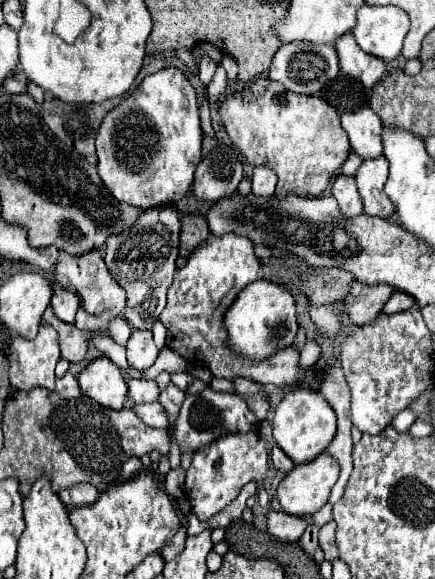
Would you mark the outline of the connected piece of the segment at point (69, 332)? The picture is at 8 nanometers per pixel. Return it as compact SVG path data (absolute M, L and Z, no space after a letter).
M49 308L43 314L43 322L47 322L49 326L53 326L59 334L59 346L61 346L61 356L65 360L69 360L71 364L79 364L85 360L85 354L89 350L89 336L85 336L85 332L81 332L75 324L65 324L61 322L53 310Z

